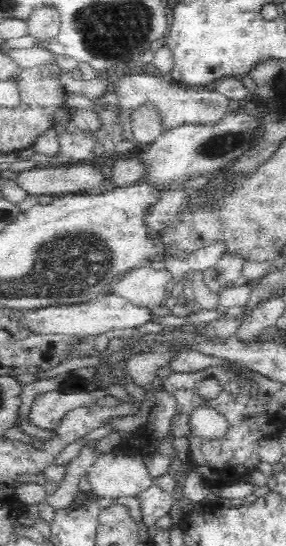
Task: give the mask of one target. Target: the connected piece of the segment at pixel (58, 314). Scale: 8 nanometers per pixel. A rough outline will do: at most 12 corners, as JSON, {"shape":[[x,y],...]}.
{"shape":[[112,292],[25,310],[33,332],[96,336],[153,321],[148,303]]}

